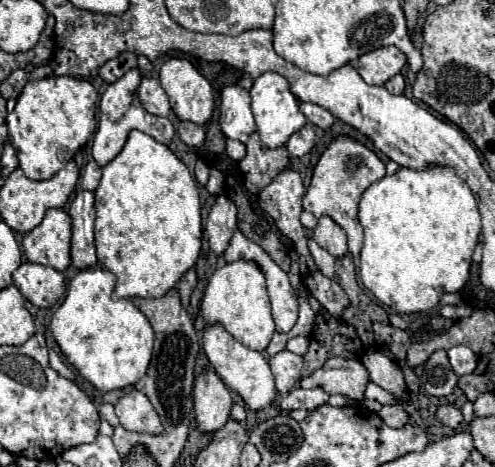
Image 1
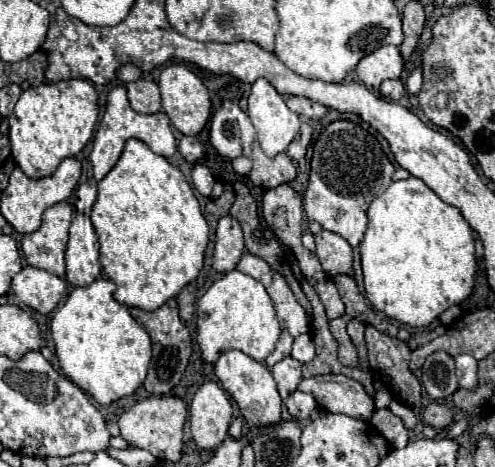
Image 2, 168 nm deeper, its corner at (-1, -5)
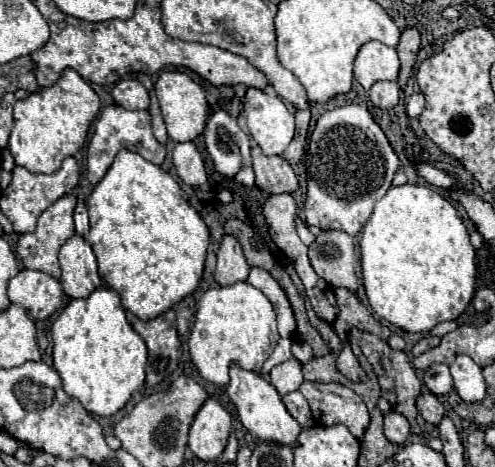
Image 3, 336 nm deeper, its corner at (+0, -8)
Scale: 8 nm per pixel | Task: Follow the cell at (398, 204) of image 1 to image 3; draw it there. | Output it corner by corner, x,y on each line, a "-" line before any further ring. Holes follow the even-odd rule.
404,184
404,186
392,186
386,196
382,200
376,202
374,206
374,212
370,216
370,220
366,222
364,226
364,232
362,232
362,240
360,240
360,256
362,274
364,274
364,288
366,288
366,296
368,296
368,302
372,306
372,310
382,316
384,320
388,320
390,324
402,328
402,330
408,330
408,332
430,332
436,324
444,322
444,320
454,320
458,318
466,306
470,304
472,296
474,296
474,290
476,290
476,252
470,244
470,238
468,238
468,232
466,232
466,226
458,214
458,210
434,188
430,186
420,186
420,184

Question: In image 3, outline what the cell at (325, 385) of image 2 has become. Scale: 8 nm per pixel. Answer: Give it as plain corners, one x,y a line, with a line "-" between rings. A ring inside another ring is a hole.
304,382
300,386
300,392
310,402
310,410
316,424
344,424
356,438
362,438
364,430
368,428
370,414
366,410
366,404
354,390
336,382

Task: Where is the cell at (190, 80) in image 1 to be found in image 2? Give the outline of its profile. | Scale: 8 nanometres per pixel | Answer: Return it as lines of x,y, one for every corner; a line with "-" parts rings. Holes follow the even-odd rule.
173,63
161,71
159,89
161,89
163,111
169,115
173,127
181,131
183,135
199,135
199,131
207,125
209,115
211,115
211,99
209,99
209,91
203,85
203,81
193,71
189,71
185,65

